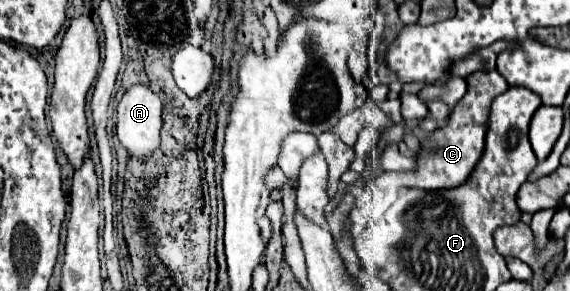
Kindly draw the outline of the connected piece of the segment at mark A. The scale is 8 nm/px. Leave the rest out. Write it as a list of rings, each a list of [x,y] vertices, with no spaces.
[[[131,85],[117,105],[117,135],[131,155],[147,155],[159,147],[161,99],[149,85]]]

